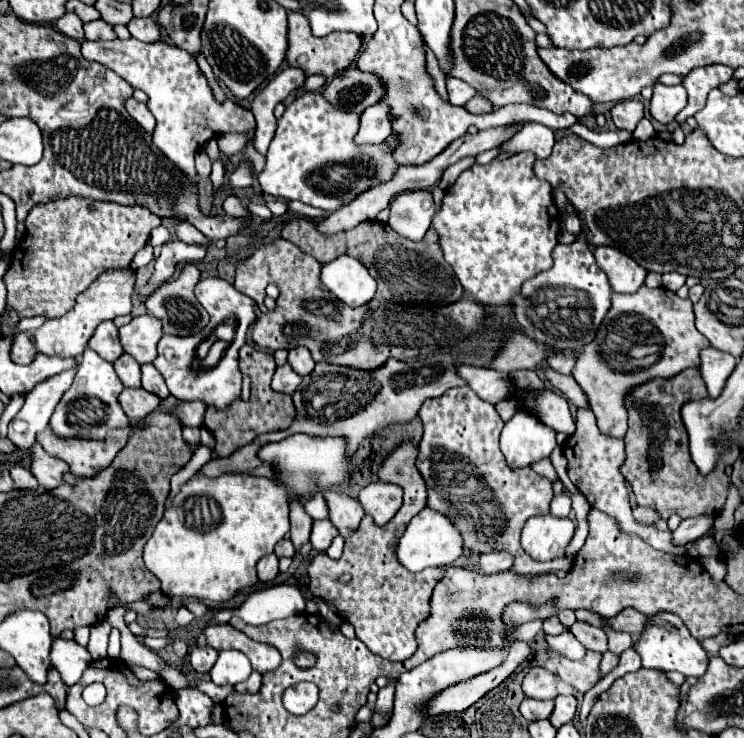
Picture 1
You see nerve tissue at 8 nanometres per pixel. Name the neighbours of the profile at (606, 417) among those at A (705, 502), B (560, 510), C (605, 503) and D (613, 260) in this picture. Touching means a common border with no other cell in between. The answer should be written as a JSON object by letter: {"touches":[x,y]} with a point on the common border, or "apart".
{"A":{"touches":[641,384]},"B":"apart","C":{"touches":[599,428]},"D":{"touches":[628,293]}}

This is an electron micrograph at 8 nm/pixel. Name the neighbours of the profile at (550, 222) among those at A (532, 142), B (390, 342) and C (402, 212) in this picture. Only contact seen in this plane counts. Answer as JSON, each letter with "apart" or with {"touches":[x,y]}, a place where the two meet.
{"A":{"touches":[525,151]},"B":{"touches":[473,300]},"C":{"touches":[432,217]}}

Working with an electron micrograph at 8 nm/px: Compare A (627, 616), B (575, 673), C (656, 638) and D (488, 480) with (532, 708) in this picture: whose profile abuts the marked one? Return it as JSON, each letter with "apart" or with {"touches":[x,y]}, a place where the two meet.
{"A":"apart","B":"apart","C":"apart","D":"apart"}

